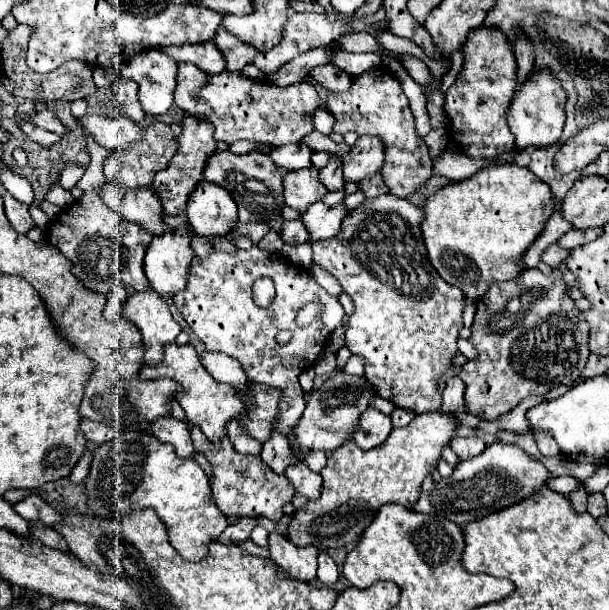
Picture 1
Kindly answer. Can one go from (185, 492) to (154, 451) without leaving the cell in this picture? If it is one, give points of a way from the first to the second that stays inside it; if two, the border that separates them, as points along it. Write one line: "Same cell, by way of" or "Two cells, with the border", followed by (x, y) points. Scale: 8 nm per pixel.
Same cell, by way of (180, 494)

